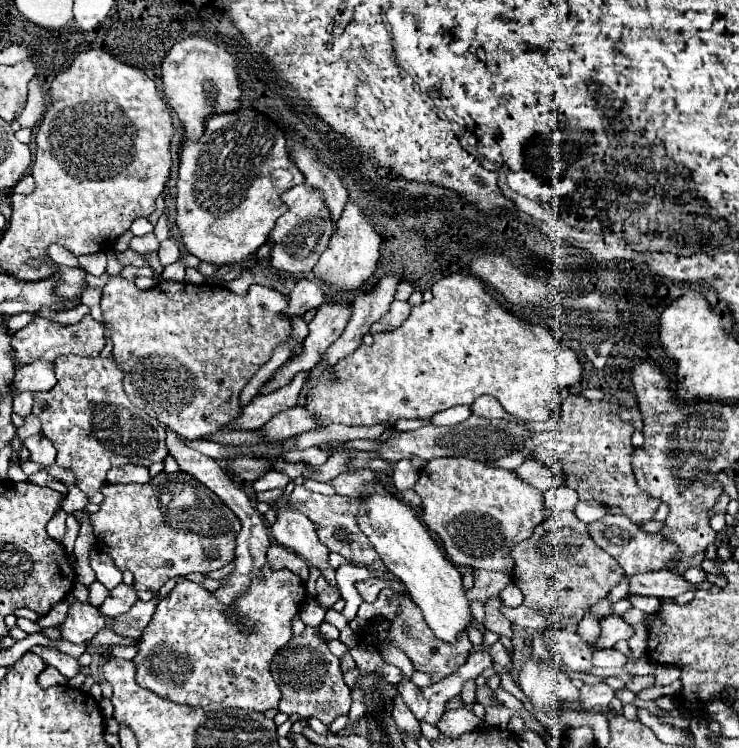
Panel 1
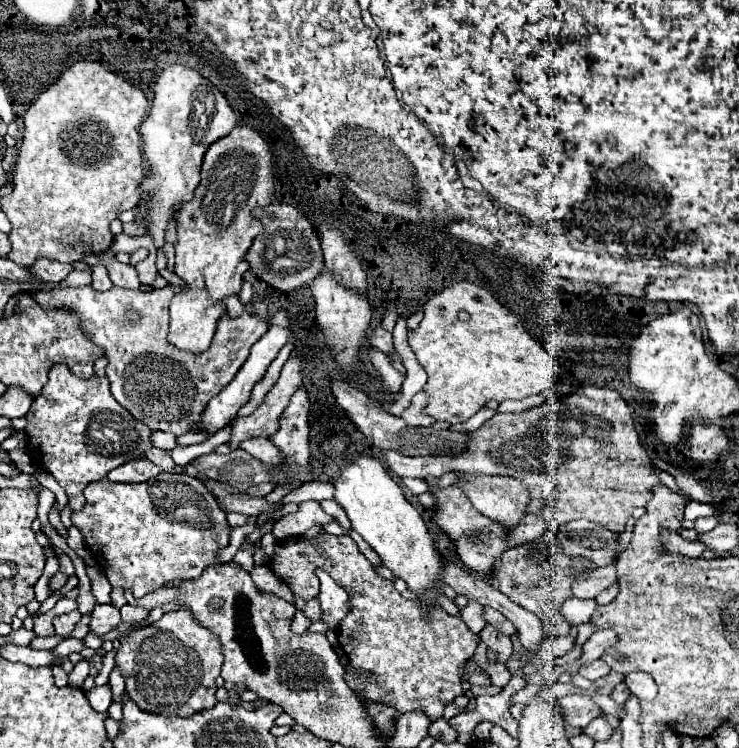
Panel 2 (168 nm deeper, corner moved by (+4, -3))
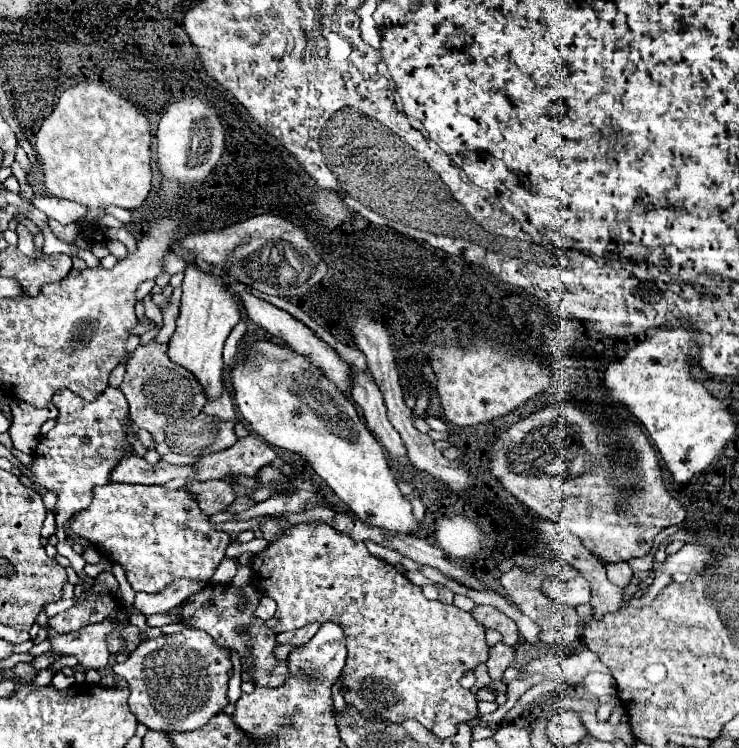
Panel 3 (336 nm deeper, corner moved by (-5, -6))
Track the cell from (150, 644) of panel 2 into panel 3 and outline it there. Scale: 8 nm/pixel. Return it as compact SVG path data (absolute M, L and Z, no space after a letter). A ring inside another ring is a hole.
M183 630L173 636L161 636L141 642L135 652L129 654L127 662L115 664L113 672L129 684L129 708L135 718L149 730L157 732L187 732L203 728L211 716L219 714L227 704L227 682L229 670L233 668L229 652L215 644L215 640L201 630Z

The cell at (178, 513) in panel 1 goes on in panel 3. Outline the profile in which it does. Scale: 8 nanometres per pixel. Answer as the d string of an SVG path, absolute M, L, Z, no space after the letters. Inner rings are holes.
M119 482L95 486L93 502L89 508L71 518L71 530L73 534L89 540L103 558L119 562L125 568L127 580L135 592L161 592L167 584L179 578L209 582L225 556L225 548L229 546L229 534L215 530L215 526L209 522L209 516L199 512L199 506L195 500L191 500L191 496L187 496L185 488L169 490L165 486L133 486Z

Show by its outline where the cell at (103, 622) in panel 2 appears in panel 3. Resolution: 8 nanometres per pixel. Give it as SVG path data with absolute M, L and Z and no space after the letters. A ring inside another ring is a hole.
M121 610L117 622L105 620L105 622L99 622L99 624L85 626L83 630L67 634L67 636L49 628L45 614L39 620L39 624L47 630L47 638L51 642L51 650L49 650L51 654L55 654L55 656L75 656L79 660L79 664L85 666L87 670L89 668L101 670L101 666L107 666L109 656L111 656L109 650L107 650L107 634L111 634L113 630L125 628L129 622L127 622L127 618Z

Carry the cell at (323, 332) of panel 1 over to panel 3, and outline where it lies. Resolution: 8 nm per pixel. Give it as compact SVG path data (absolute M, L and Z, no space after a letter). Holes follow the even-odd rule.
M249 434L247 438L239 440L227 452L217 452L215 456L203 456L199 458L193 468L195 468L195 478L193 480L235 480L237 476L255 476L257 470L265 464L271 464L277 458L275 450L261 440L255 434Z

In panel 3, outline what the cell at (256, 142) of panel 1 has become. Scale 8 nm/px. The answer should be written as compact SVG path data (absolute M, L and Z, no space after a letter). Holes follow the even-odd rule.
M189 264L185 268L177 330L169 342L167 356L171 358L171 362L183 366L197 378L197 382L203 386L203 394L207 396L207 400L219 400L223 394L223 344L239 318L239 302L229 294L223 282L223 272L205 272L195 264Z

